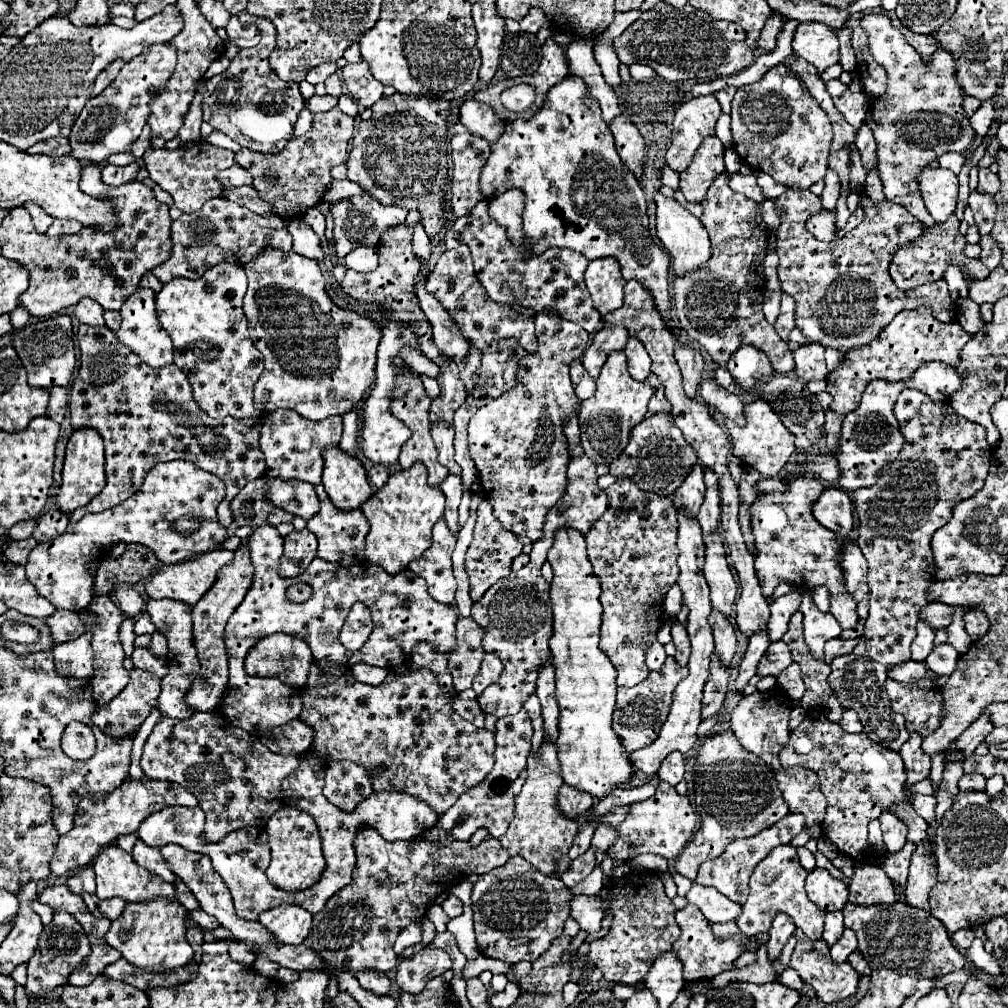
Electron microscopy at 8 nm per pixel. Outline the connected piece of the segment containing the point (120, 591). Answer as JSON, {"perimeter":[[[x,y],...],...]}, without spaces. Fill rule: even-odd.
{"perimeter":[[[118,586],[118,588],[114,588],[114,598],[116,598],[118,606],[122,608],[122,612],[126,616],[136,618],[142,612],[140,608],[144,606],[144,602],[142,602],[140,594],[132,586]]]}

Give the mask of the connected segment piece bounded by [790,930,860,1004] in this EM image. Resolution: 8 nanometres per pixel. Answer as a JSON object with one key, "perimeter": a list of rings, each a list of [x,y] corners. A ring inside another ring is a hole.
{"perimeter":[[[796,930],[796,936],[798,936],[798,944],[794,948],[794,954],[792,954],[792,960],[790,960],[790,968],[796,970],[798,976],[816,990],[818,1000],[830,1004],[830,1002],[838,1002],[838,1000],[844,1000],[844,998],[856,994],[860,976],[858,976],[858,972],[854,972],[854,968],[850,968],[848,962],[834,964],[830,960],[830,950],[828,950],[828,944],[824,944],[824,940],[812,942],[800,930]]]}

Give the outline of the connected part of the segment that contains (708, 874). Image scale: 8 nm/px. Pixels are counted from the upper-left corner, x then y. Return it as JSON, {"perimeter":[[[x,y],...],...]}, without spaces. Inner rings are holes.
{"perimeter":[[[788,814],[786,818],[782,818],[778,824],[774,824],[772,828],[760,832],[758,836],[752,838],[742,838],[742,840],[734,840],[722,856],[714,858],[714,860],[706,860],[700,864],[698,870],[698,878],[696,882],[704,884],[704,886],[712,886],[716,888],[720,894],[724,894],[726,898],[730,898],[736,904],[742,904],[748,896],[748,878],[752,874],[752,870],[756,868],[756,864],[760,860],[764,860],[772,848],[780,846],[780,844],[788,844],[794,836],[798,836],[804,828],[804,816],[802,814]]]}

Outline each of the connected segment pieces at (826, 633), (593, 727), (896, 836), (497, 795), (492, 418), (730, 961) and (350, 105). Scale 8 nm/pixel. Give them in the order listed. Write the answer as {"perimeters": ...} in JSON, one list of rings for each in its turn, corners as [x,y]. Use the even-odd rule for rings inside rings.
{"perimeters":[[[[808,590],[802,592],[800,610],[804,614],[804,638],[806,638],[806,644],[808,644],[814,658],[822,658],[826,640],[838,638],[842,628],[840,628],[838,620],[830,612],[820,612],[814,606],[812,596],[810,596]]],[[[574,528],[556,530],[554,544],[548,550],[548,562],[554,570],[550,588],[554,608],[554,636],[550,638],[552,664],[556,670],[556,700],[560,706],[560,736],[556,740],[562,776],[568,786],[590,792],[602,800],[616,786],[626,786],[632,778],[632,764],[622,752],[618,736],[612,730],[612,712],[616,702],[616,670],[608,656],[598,648],[600,642],[600,582],[592,574],[586,556],[586,540]]],[[[890,810],[888,812],[882,812],[880,824],[882,824],[882,830],[884,830],[886,850],[888,852],[902,850],[902,846],[906,844],[906,834],[908,834],[906,824],[894,812],[890,812]]],[[[522,708],[514,716],[504,716],[498,718],[496,722],[496,752],[494,752],[494,768],[492,772],[470,790],[466,790],[458,802],[440,816],[438,824],[430,830],[426,830],[418,838],[426,838],[434,844],[450,844],[452,840],[470,840],[478,828],[486,828],[490,836],[500,838],[510,820],[514,818],[514,792],[512,792],[512,782],[518,778],[518,774],[526,768],[526,758],[530,752],[530,738],[532,738],[532,722],[528,718],[528,712]]],[[[546,312],[536,314],[534,322],[536,322],[538,350],[530,352],[526,358],[520,360],[520,368],[516,374],[518,384],[510,392],[482,406],[468,424],[470,454],[478,468],[484,498],[490,500],[494,516],[502,522],[506,530],[514,532],[516,536],[528,536],[532,542],[542,538],[542,526],[548,510],[566,492],[566,470],[568,470],[570,454],[564,436],[564,420],[568,414],[580,410],[580,400],[576,398],[568,376],[570,370],[568,364],[584,356],[584,350],[590,340],[590,334],[582,330],[578,324],[568,322],[554,314],[546,314]]],[[[688,904],[682,910],[676,910],[676,922],[682,928],[680,938],[674,942],[674,952],[678,954],[678,958],[684,964],[684,978],[688,982],[702,982],[702,980],[712,980],[714,976],[718,976],[720,972],[732,970],[734,968],[734,960],[746,952],[746,944],[742,944],[742,940],[748,940],[746,934],[738,934],[738,936],[728,936],[726,940],[716,938],[710,930],[710,920],[704,918],[704,914],[700,912],[698,906]]],[[[342,96],[342,98],[338,100],[338,108],[340,108],[344,114],[350,114],[350,116],[358,116],[358,114],[360,114],[356,102],[354,102],[350,96]]]]}

